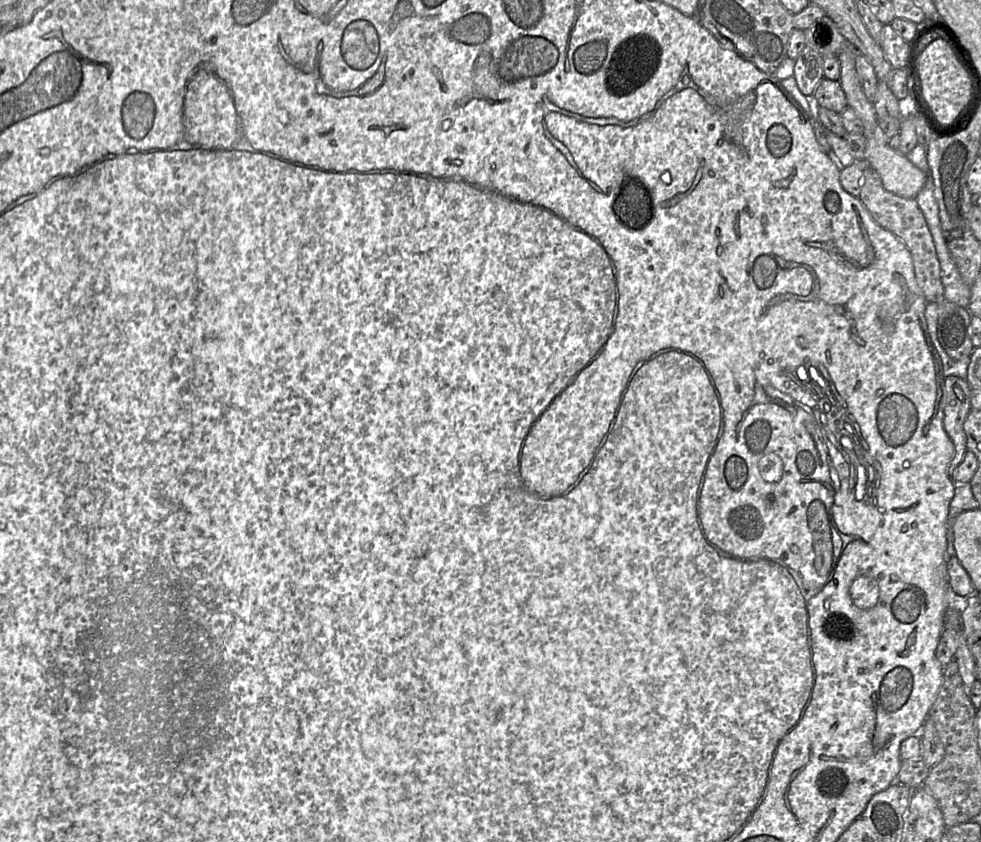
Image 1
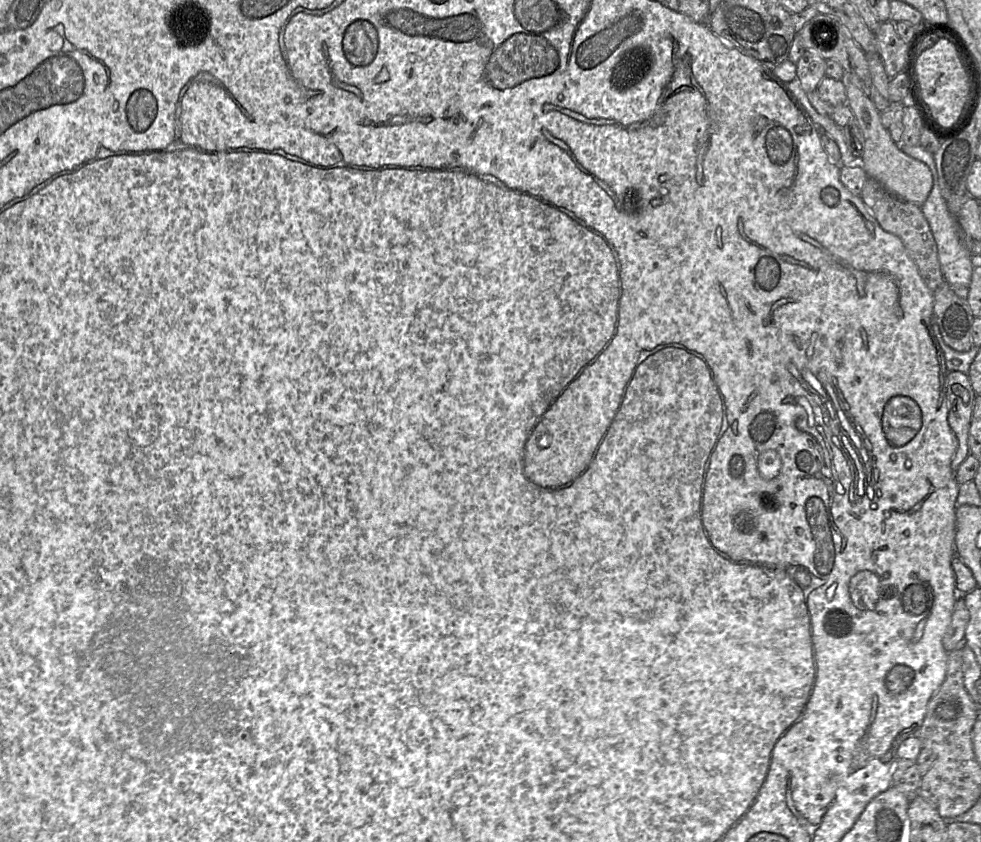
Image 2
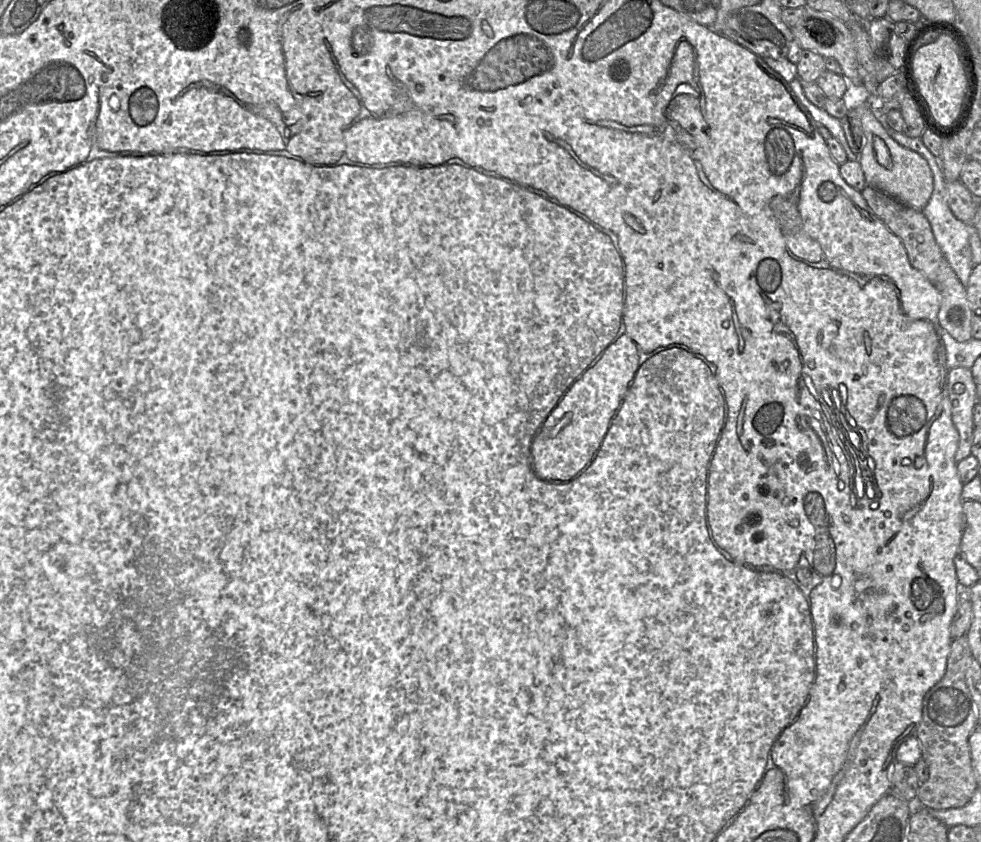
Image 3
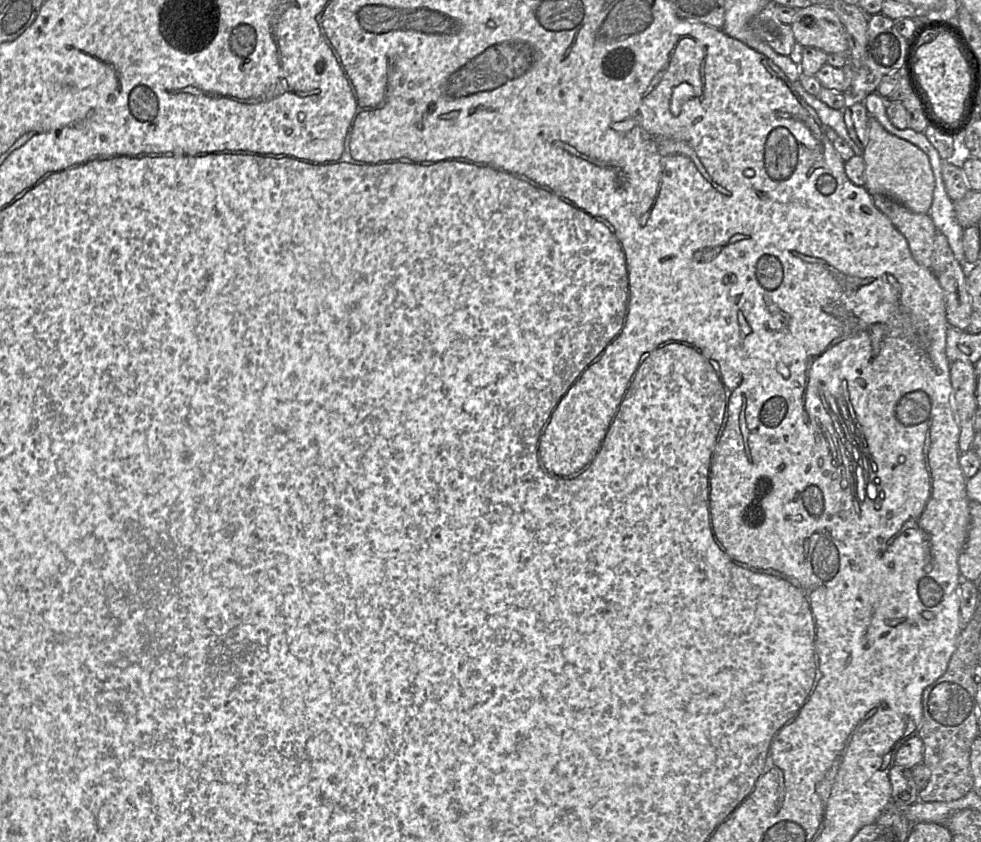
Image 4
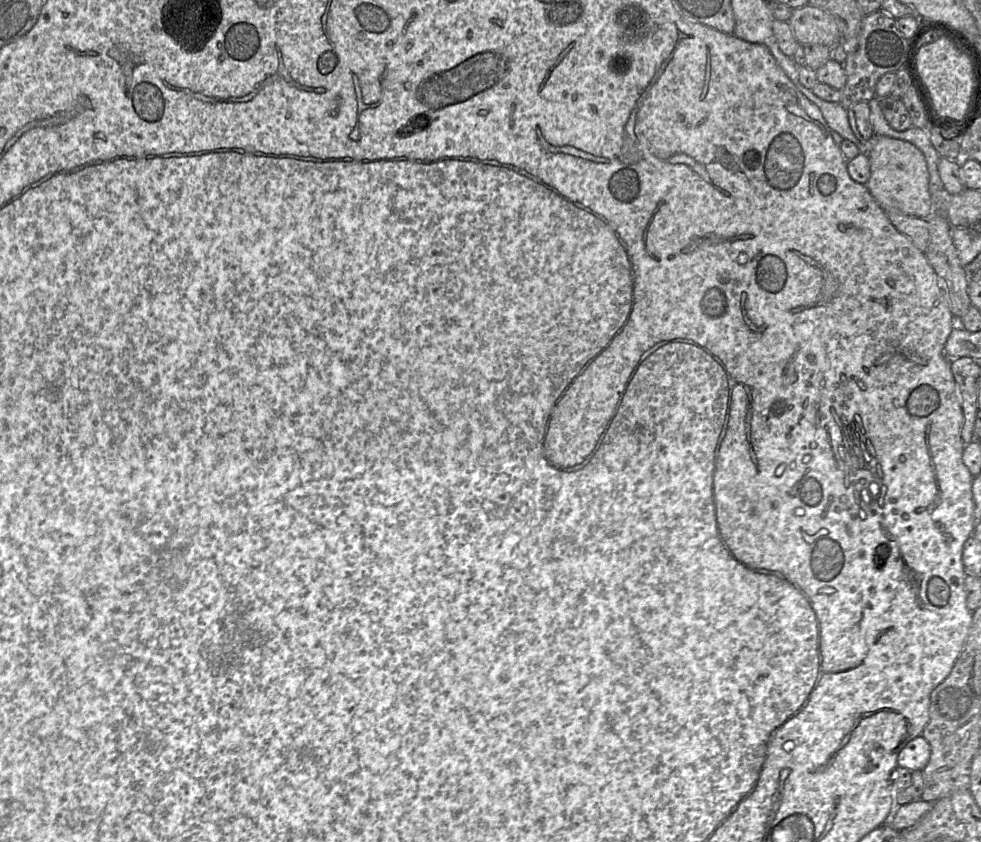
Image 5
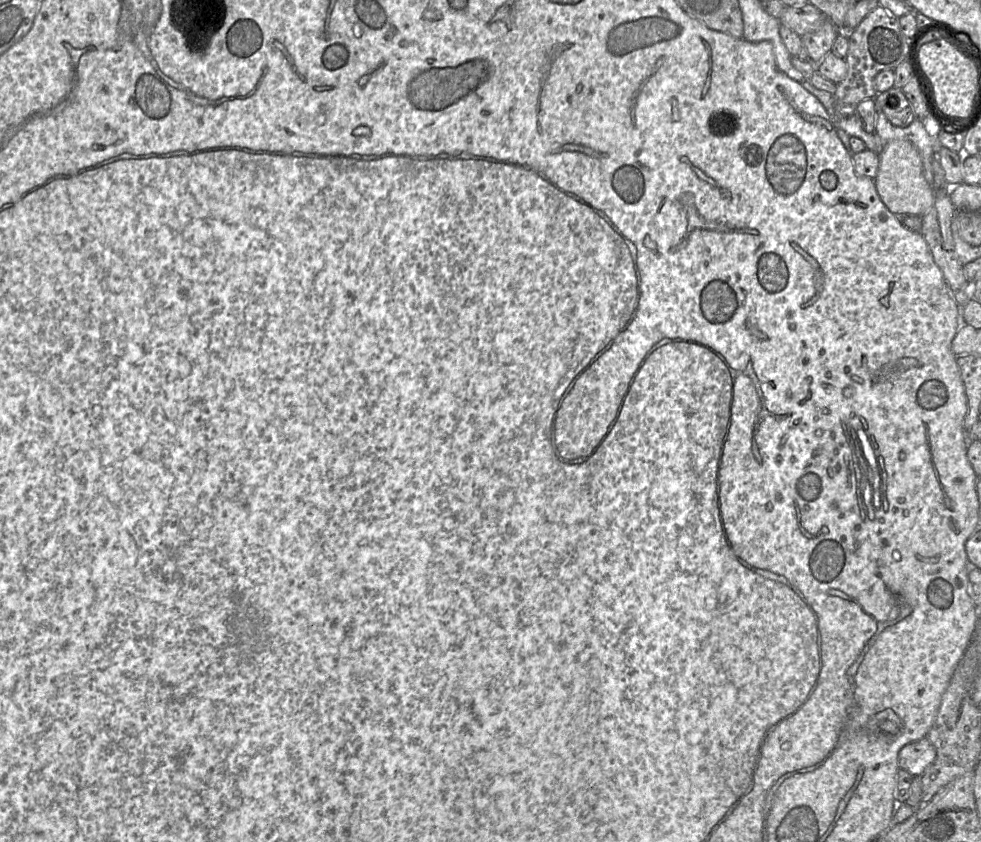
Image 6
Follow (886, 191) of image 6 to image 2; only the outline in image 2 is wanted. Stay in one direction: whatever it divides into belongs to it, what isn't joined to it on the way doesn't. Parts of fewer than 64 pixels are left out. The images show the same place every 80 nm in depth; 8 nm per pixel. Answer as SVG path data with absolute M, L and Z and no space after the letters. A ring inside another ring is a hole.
M844 71L847 104L852 110L856 123L862 131L865 139L865 147L860 158L860 164L868 177L877 180L890 194L913 203L919 207L926 201L932 189L933 179L929 167L923 162L905 154L896 144L881 122L881 112L877 110L868 95L847 79Z

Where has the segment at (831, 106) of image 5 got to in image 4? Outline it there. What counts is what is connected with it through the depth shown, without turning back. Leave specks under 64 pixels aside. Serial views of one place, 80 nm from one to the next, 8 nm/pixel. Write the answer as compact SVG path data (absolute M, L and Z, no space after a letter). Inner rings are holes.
M800 81L792 82L794 88L817 113L819 119L825 126L830 126L854 151L855 155L863 155L865 148L860 148L850 137L844 122L843 110L830 108L817 97L809 94Z

